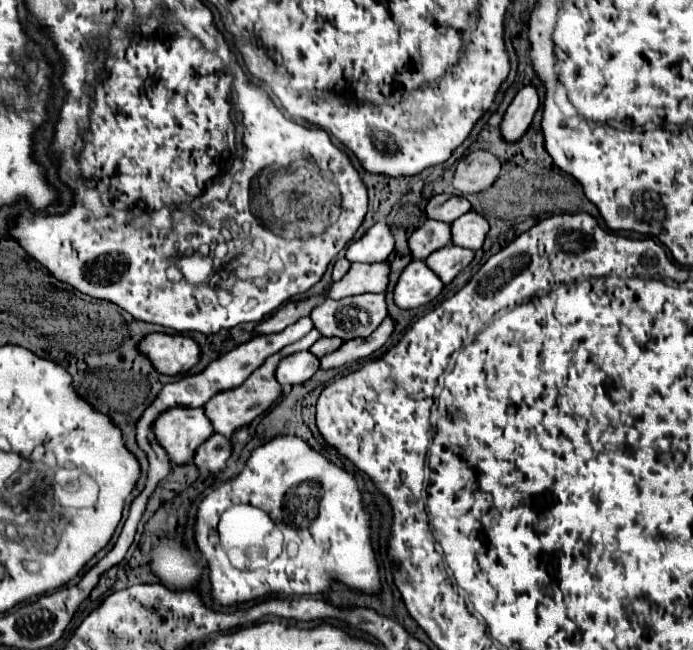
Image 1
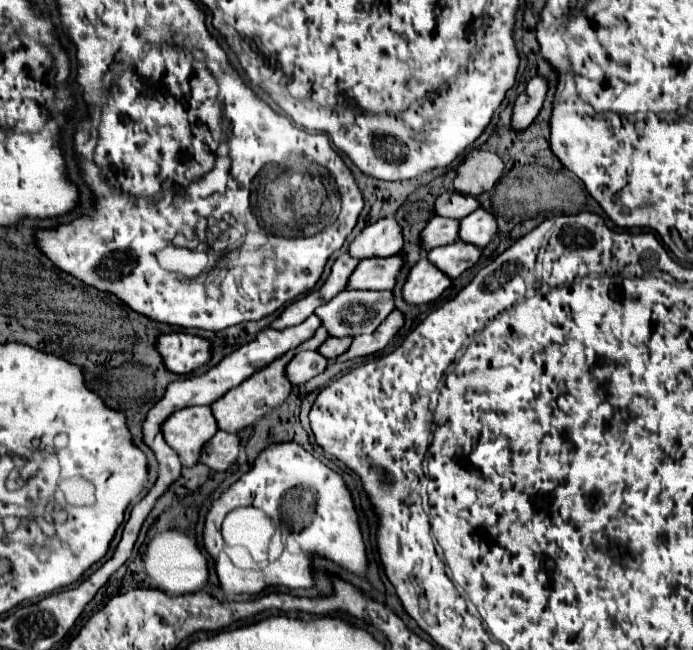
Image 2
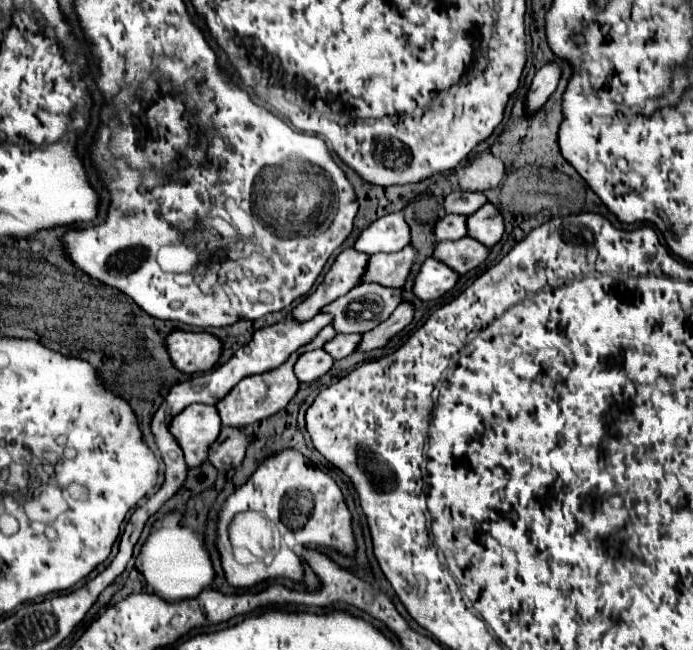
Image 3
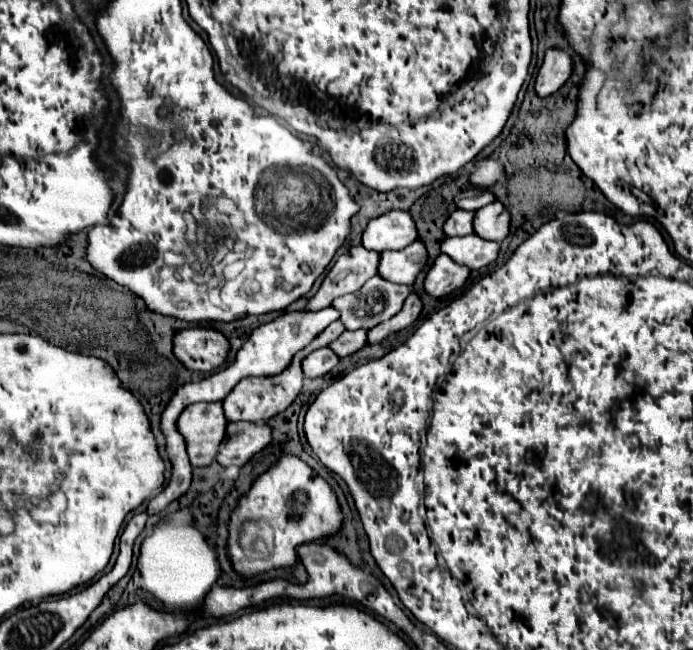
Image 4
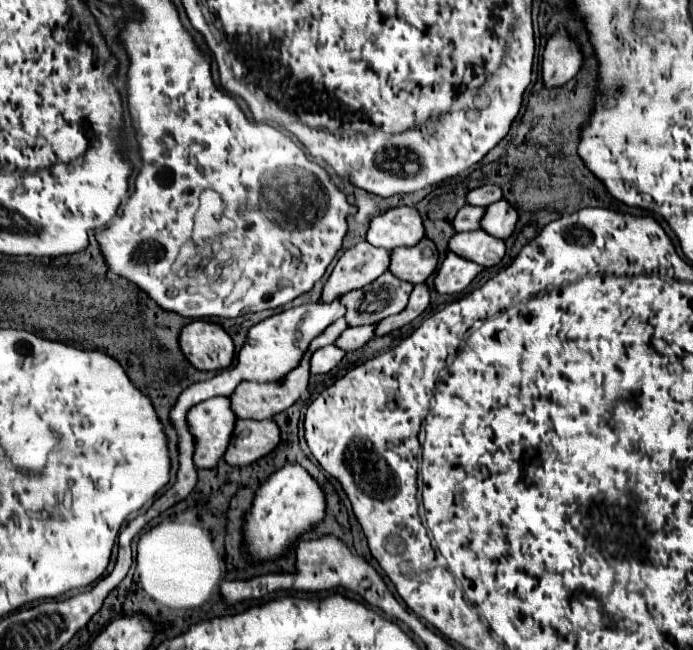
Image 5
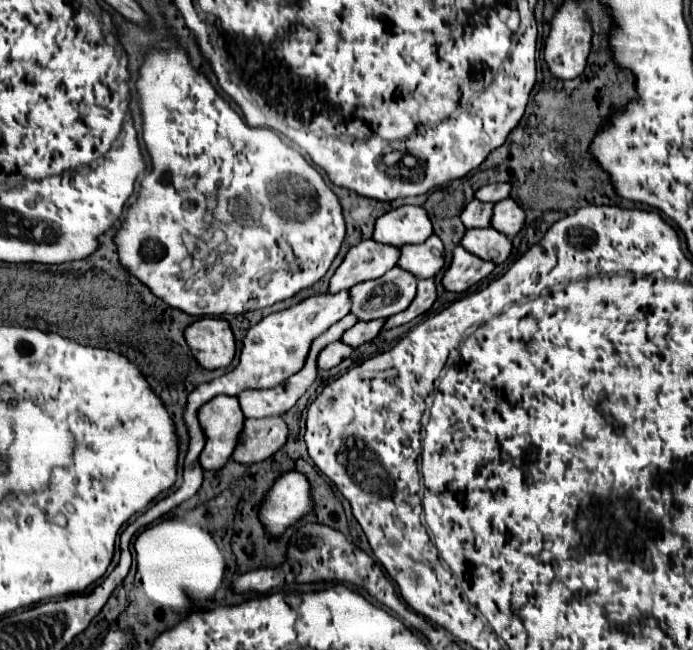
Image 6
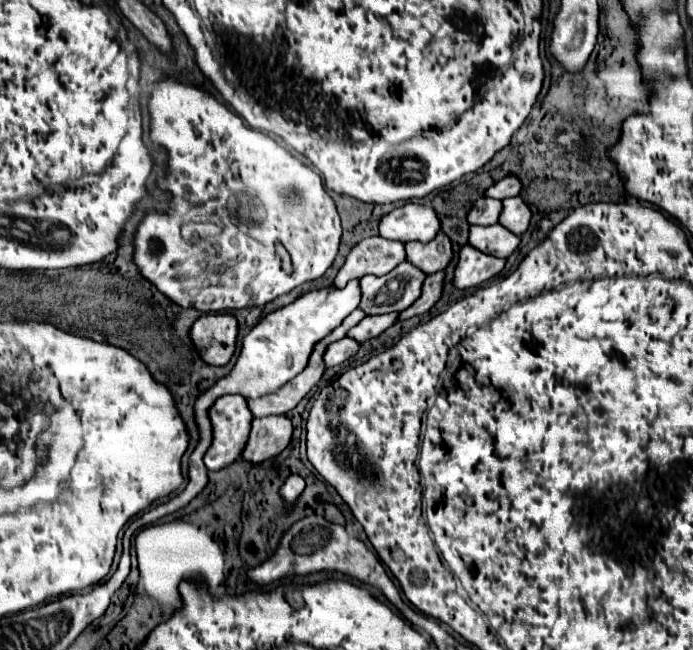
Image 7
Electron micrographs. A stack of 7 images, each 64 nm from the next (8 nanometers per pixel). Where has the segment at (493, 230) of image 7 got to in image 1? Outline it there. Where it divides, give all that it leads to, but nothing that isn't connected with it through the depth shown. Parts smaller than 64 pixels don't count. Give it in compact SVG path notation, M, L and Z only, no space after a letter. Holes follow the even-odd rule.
M450 244L448 248L440 248L432 252L424 262L444 284L450 284L458 276L458 272L472 262L472 258L474 258L472 250Z

